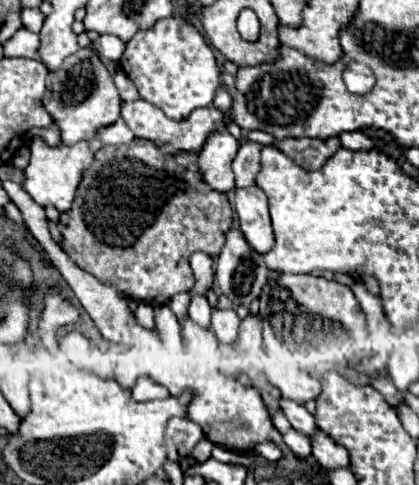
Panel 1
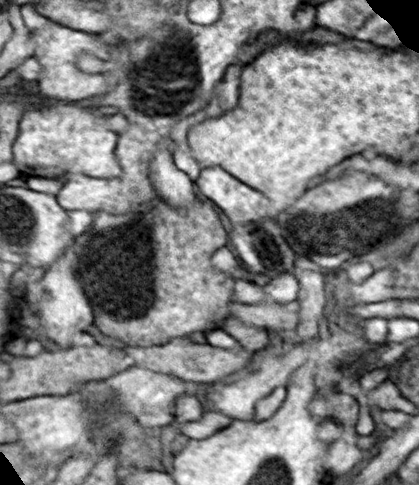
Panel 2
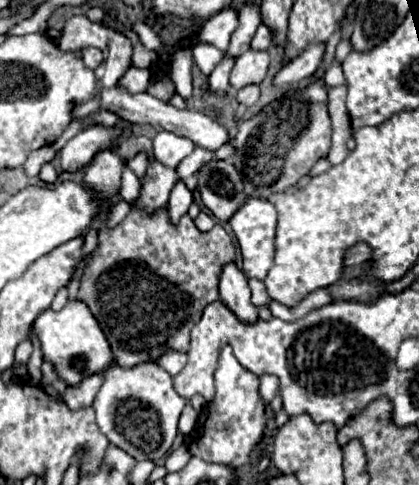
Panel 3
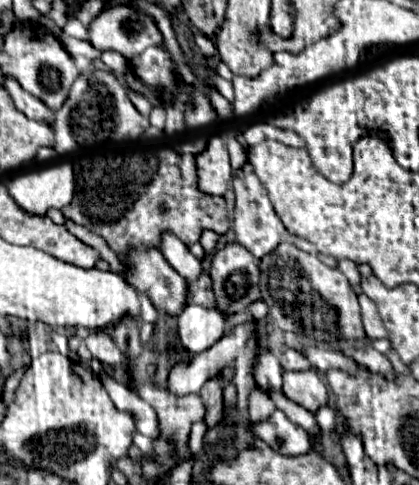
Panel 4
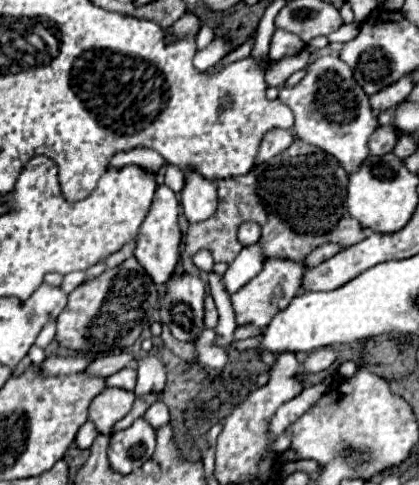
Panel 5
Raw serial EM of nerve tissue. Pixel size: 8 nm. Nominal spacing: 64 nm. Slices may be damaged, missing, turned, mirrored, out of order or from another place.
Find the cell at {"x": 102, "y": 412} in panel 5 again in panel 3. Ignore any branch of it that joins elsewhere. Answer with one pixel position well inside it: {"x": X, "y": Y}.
{"x": 251, "y": 67}

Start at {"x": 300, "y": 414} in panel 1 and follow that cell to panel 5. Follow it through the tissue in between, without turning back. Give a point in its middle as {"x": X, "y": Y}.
{"x": 151, "y": 374}

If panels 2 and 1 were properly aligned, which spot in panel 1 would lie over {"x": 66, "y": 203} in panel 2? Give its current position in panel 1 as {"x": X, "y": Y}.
{"x": 126, "y": 113}

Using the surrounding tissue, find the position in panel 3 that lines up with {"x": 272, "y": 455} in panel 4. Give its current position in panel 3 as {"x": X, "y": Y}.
{"x": 202, "y": 12}

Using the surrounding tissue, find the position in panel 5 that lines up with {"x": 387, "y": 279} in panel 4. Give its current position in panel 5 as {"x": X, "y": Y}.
{"x": 27, "y": 293}

